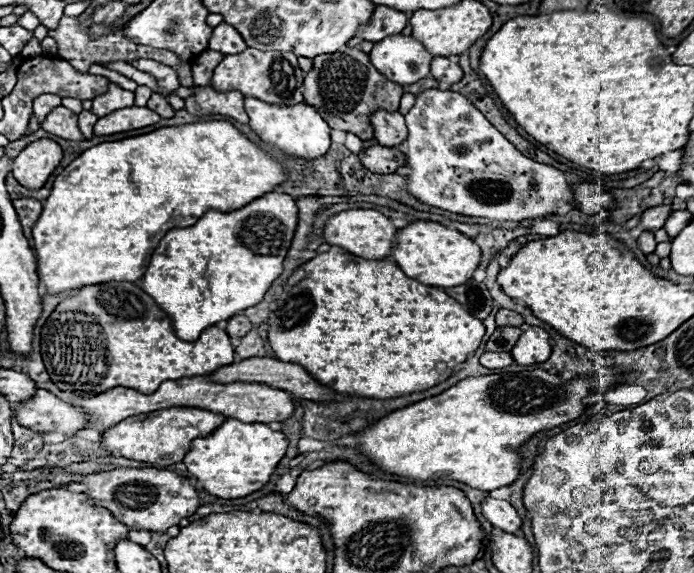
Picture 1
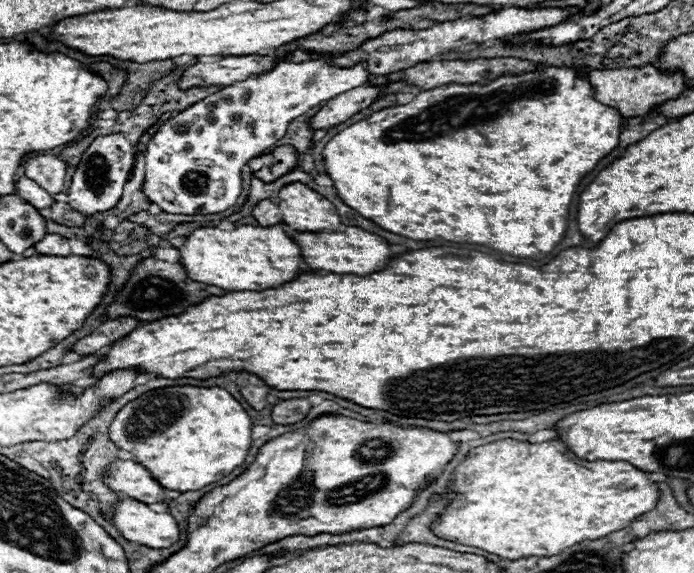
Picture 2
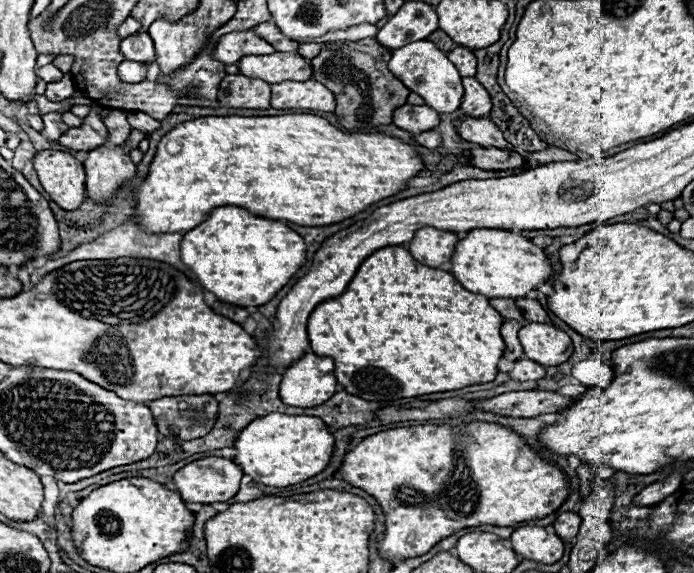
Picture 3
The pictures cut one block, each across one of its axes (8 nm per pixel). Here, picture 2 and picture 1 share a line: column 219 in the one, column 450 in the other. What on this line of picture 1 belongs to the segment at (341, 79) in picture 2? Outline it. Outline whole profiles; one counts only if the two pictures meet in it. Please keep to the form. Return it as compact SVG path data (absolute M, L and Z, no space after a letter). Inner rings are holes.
M424 90L406 114L406 126L408 136L402 144L410 170L408 192L422 204L464 216L518 222L554 214L558 202L574 202L574 192L560 170L520 154L458 92Z

